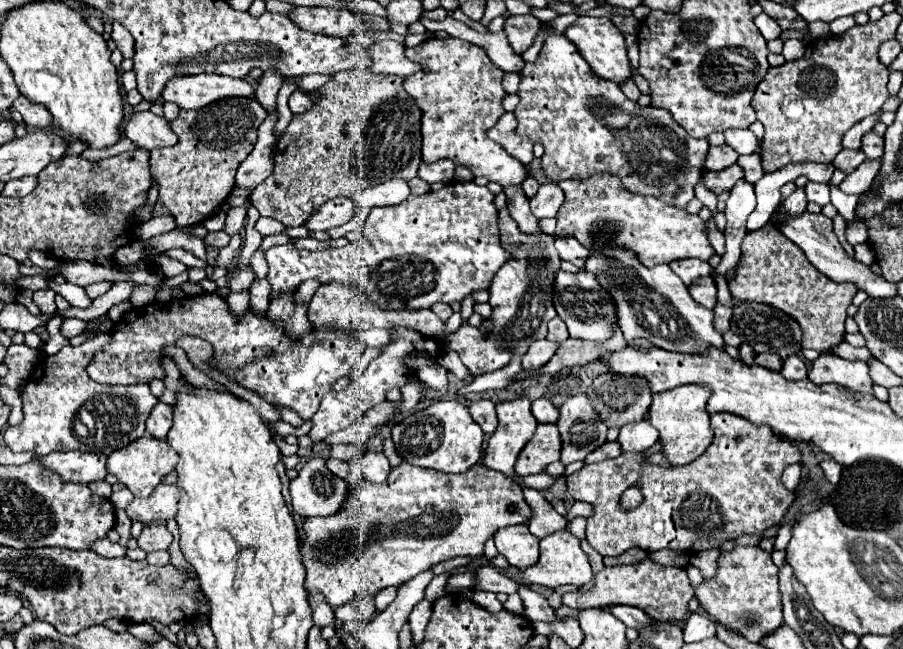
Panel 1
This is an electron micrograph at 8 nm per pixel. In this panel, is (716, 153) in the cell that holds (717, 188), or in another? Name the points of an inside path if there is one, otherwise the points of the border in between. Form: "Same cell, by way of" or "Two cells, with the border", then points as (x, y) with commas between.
Two cells, with the border (705, 171), (720, 171), (724, 170), (724, 168), (729, 168), (730, 166), (737, 164)

